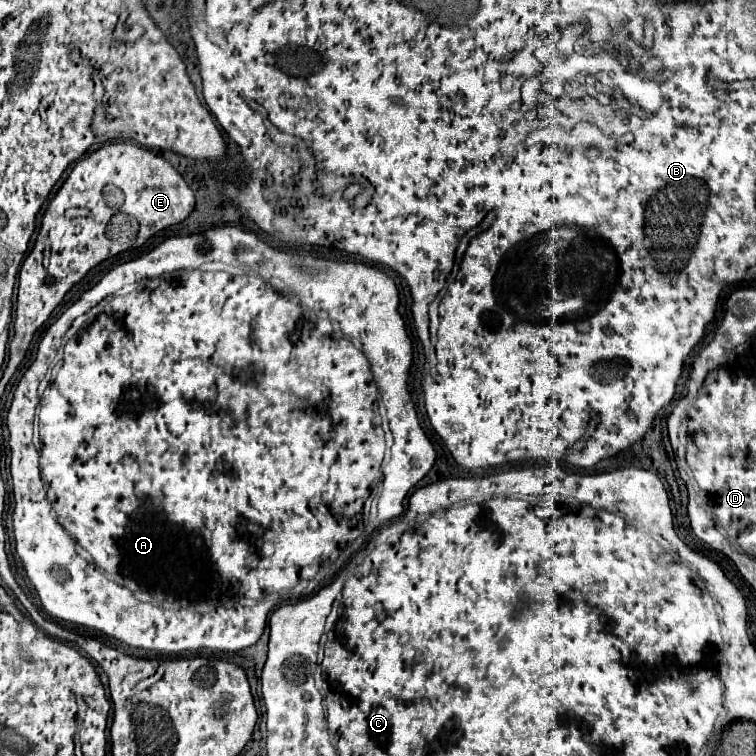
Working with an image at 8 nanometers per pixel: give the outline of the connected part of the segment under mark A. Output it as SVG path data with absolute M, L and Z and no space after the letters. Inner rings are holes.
M231 225L189 237L169 237L147 255L111 269L93 289L85 291L81 299L73 303L63 313L63 317L47 329L39 343L35 361L16 387L15 399L7 415L10 474L15 500L15 549L25 565L27 577L41 597L43 607L53 617L93 627L109 637L115 637L117 641L139 649L181 653L205 647L211 651L237 652L255 645L263 635L269 611L277 603L298 600L307 590L314 592L321 583L331 579L331 569L341 549L361 533L361 517L367 499L371 497L367 523L367 537L370 539L375 527L378 529L385 521L391 521L403 513L403 499L407 497L409 489L415 487L435 463L435 449L419 425L413 401L407 391L407 375L413 355L403 319L397 313L397 305L399 293L393 279L375 267L351 261L325 261L313 255L301 255L297 251L277 251L263 243L255 233ZM371 373L379 387L378 396ZM379 413L387 414L389 429L395 439L391 447L391 459L385 463L383 470L381 463L383 465L386 441ZM35 422L39 422L39 452L32 441ZM109 576L117 577L117 583L111 581Z

